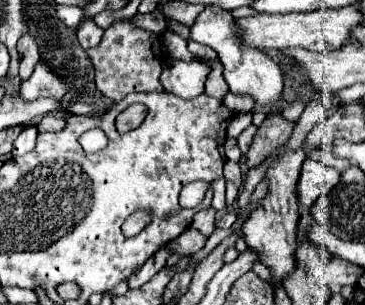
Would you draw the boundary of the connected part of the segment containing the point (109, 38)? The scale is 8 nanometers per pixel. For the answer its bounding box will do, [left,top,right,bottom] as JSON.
[89,21,163,101]

